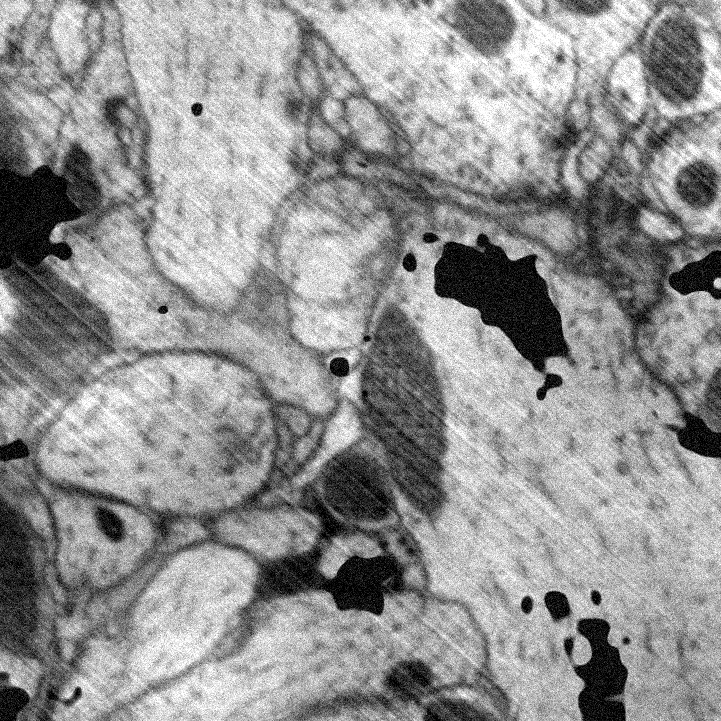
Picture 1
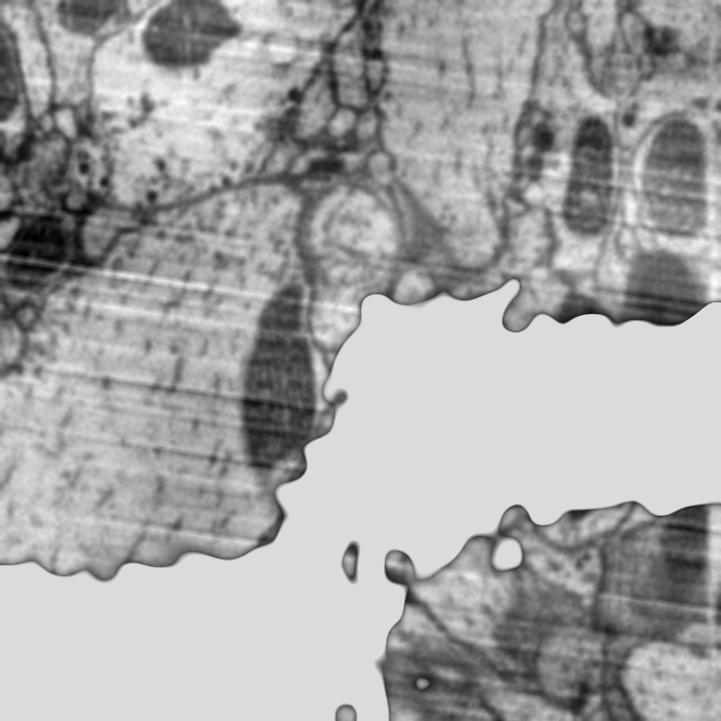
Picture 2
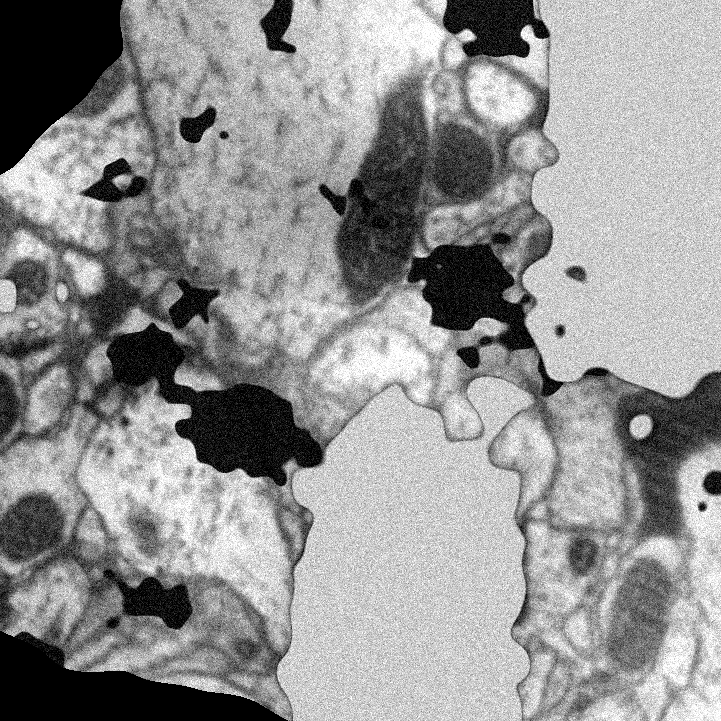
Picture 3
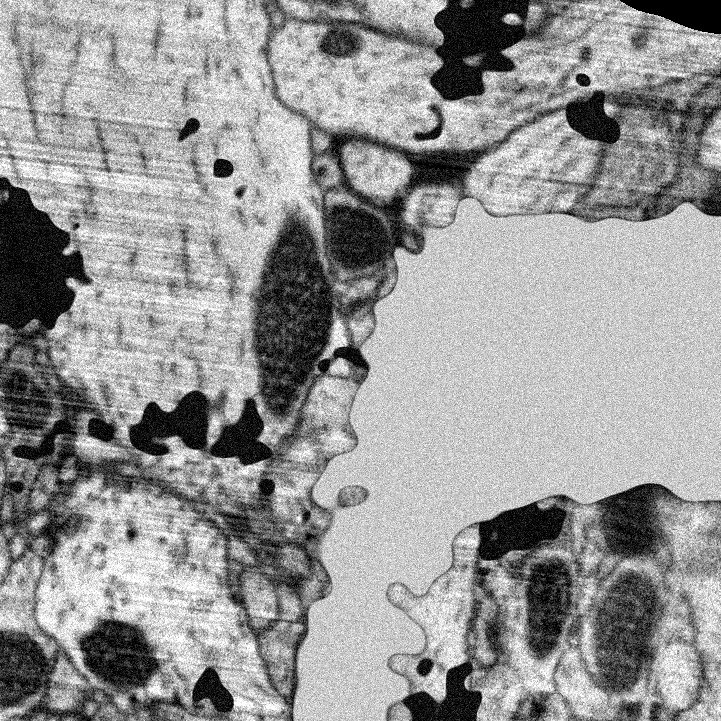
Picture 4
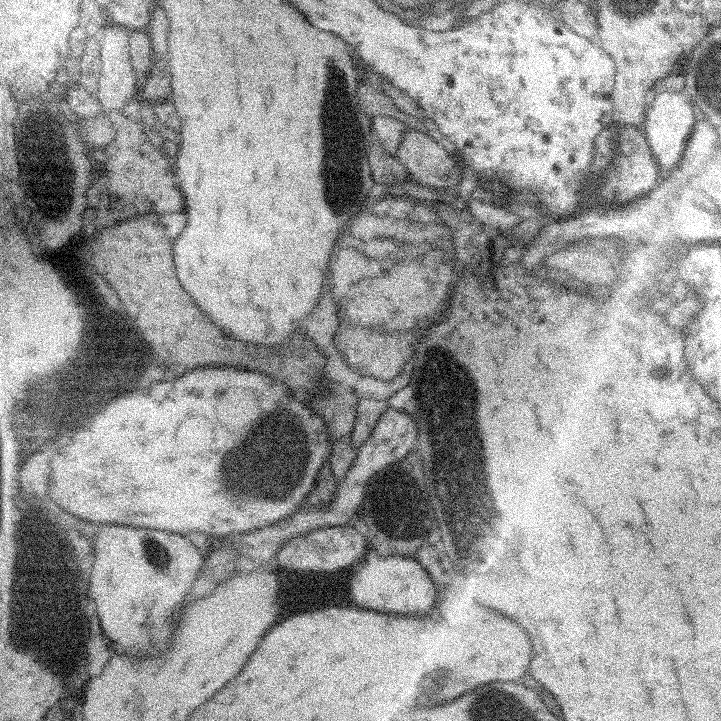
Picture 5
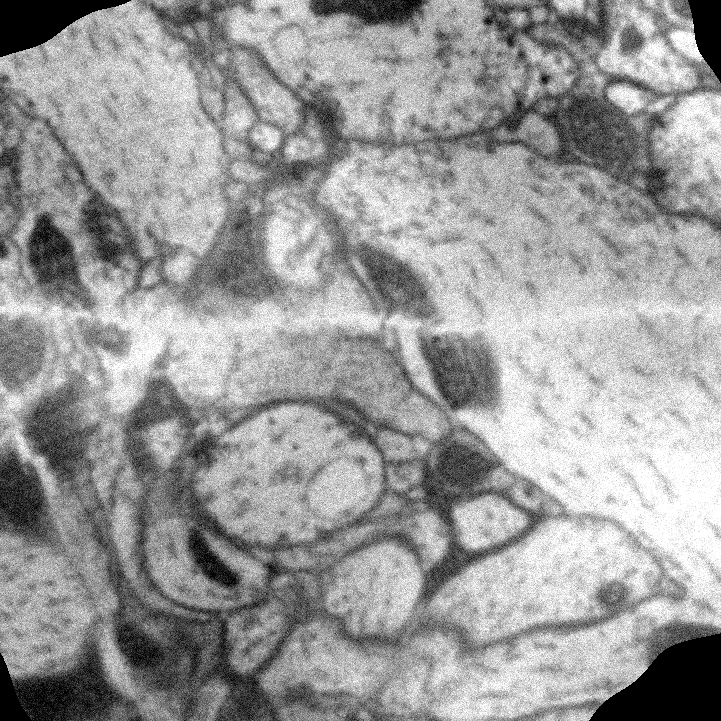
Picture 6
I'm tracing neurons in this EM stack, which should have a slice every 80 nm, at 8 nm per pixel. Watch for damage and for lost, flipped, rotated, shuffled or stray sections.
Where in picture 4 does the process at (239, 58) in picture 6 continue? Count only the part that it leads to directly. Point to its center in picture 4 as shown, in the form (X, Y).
(257, 597)

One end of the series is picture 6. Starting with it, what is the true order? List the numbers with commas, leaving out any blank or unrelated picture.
6, 2, 4, 1, 3, 5

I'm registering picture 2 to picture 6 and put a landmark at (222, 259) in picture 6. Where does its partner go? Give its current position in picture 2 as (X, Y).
(434, 216)

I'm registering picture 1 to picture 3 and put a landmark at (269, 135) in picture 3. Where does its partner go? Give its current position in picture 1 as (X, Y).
(544, 430)

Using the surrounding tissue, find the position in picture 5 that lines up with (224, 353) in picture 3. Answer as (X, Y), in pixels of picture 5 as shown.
(531, 232)

